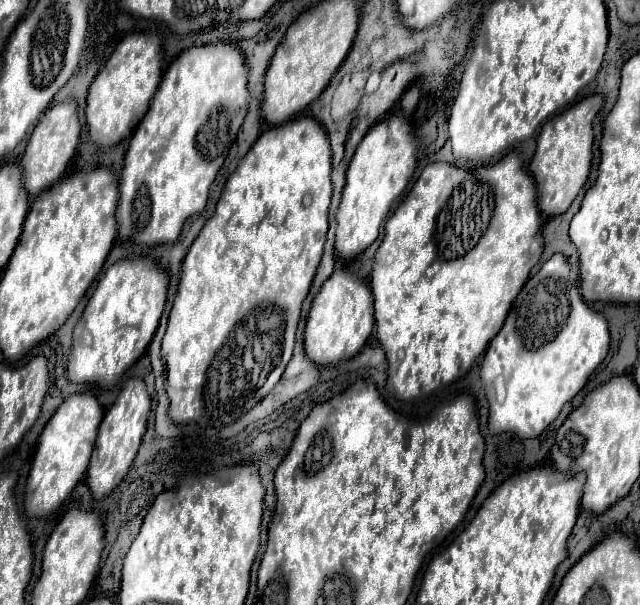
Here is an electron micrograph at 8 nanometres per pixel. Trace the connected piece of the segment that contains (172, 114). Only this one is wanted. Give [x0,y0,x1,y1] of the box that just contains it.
[115,43,247,245]

